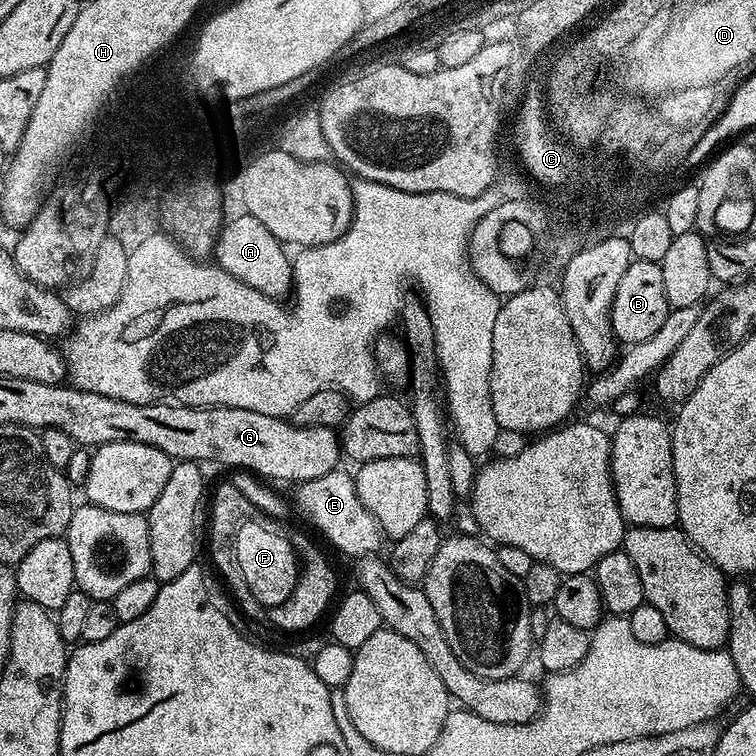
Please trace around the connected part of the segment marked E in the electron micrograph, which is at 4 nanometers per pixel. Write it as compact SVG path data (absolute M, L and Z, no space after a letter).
M334 470L330 474L322 474L322 478L307 480L301 484L296 484L296 496L294 495L294 504L297 509L308 515L308 520L341 552L344 556L356 556L363 558L365 556L376 556L379 548L386 543L386 537L382 526L362 506L362 498L358 498L356 489L356 477L351 471L340 472Z

